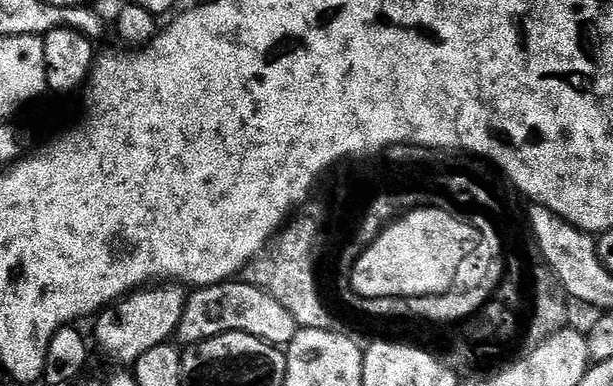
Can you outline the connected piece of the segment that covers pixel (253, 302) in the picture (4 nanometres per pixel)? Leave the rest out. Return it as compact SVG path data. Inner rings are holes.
M229 280L218 286L206 286L189 293L178 338L184 344L195 344L219 334L249 334L273 348L284 348L296 335L297 329L294 316L290 316L290 312L286 312L286 308L282 308L274 296L246 281Z

